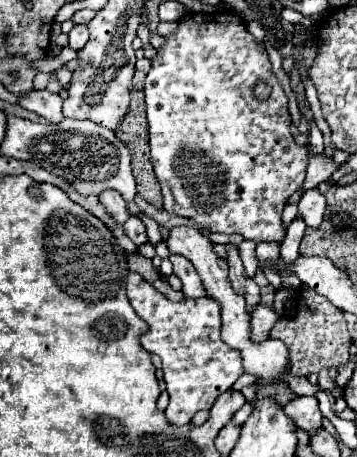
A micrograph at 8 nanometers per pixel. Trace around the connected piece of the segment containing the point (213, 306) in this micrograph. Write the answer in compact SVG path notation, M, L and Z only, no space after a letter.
M132 271L126 277L126 291L134 311L148 323L148 331L140 335L140 345L162 359L166 391L170 395L164 415L174 425L190 423L198 411L208 411L216 397L228 391L244 373L240 353L220 339L220 305L208 297L172 303L140 273Z

